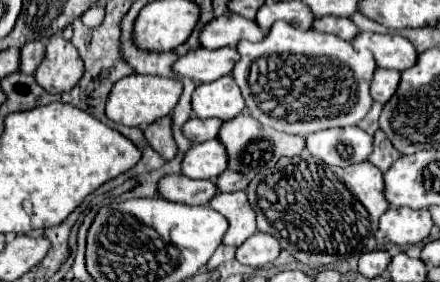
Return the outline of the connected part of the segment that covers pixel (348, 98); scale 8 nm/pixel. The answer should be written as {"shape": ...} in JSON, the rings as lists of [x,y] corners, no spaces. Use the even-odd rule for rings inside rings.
{"shape":[[[276,21],[276,25],[272,25],[264,41],[260,43],[240,41],[238,53],[242,59],[236,63],[236,69],[232,71],[234,81],[244,93],[246,107],[250,109],[252,117],[256,117],[264,127],[306,137],[322,129],[358,125],[358,121],[366,117],[366,113],[374,103],[370,95],[370,83],[374,77],[374,71],[378,69],[374,57],[370,53],[356,51],[348,41],[342,41],[336,35],[302,31],[292,27],[286,21]]]}

